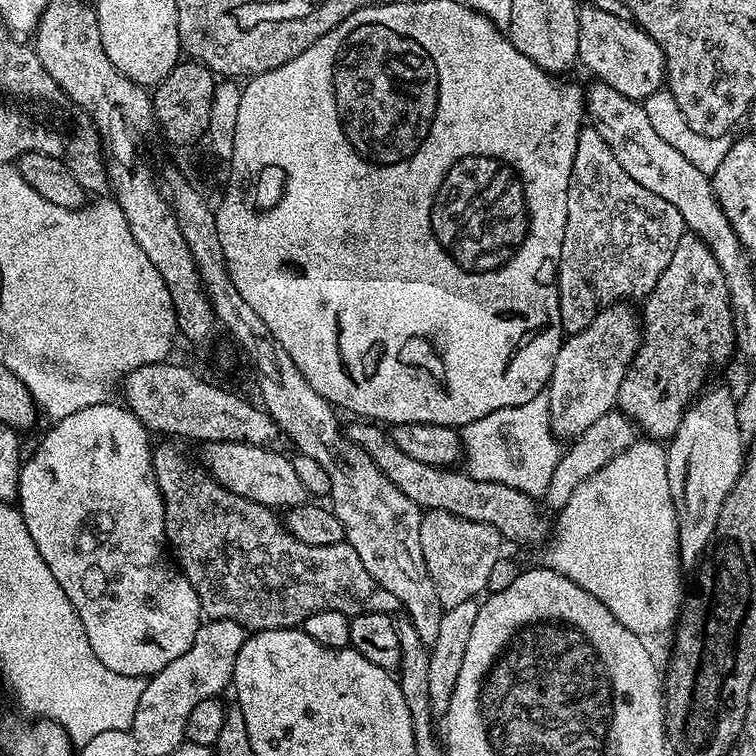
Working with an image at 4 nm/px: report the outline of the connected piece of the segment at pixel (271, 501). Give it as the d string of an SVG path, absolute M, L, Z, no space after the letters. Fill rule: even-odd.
M242 442L205 443L201 448L204 449L201 450L200 456L198 455L198 460L204 471L213 480L226 486L226 490L242 498L253 500L273 510L287 510L309 499L308 491L299 481L291 459L284 452Z

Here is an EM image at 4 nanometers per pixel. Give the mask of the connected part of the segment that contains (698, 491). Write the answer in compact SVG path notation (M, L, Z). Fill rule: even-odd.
M705 387L684 411L678 430L666 444L666 473L677 512L680 562L685 569L692 570L699 565L714 534L714 526L718 526L722 502L726 502L726 494L730 494L744 468L746 436L736 417L737 403L730 389Z

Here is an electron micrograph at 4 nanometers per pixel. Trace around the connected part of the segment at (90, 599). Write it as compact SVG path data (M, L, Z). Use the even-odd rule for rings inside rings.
M112 403L86 406L82 410L74 410L74 414L66 414L66 418L55 421L51 425L52 429L41 438L40 445L33 450L32 457L29 460L27 457L21 463L16 495L20 513L26 522L26 530L30 530L30 538L34 538L34 546L38 546L38 554L42 554L42 562L50 566L50 574L54 574L58 586L66 590L66 598L70 598L74 610L78 610L78 618L82 618L86 638L90 638L90 650L98 654L98 662L102 662L106 670L114 670L114 674L150 678L155 672L174 662L178 654L186 654L186 650L190 650L190 642L194 642L194 634L200 629L202 623L202 613L200 603L196 601L194 586L190 586L183 572L173 567L166 555L164 499L158 490L156 475L152 469L153 445L148 444L150 433L144 423L128 407ZM148 596L152 596L152 616L148 616Z

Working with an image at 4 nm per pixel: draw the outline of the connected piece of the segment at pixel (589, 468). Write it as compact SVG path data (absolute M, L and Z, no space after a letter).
M613 410L603 414L602 418L591 423L584 433L573 439L561 451L558 466L554 468L554 474L550 476L550 486L546 486L542 497L543 507L548 510L564 508L570 500L570 494L574 493L580 482L586 482L592 474L601 470L602 466L606 466L611 459L617 458L618 454L622 454L637 440L638 429L623 412Z

